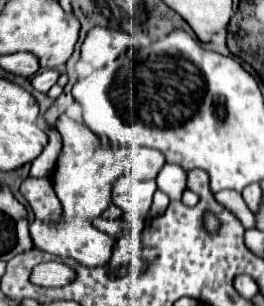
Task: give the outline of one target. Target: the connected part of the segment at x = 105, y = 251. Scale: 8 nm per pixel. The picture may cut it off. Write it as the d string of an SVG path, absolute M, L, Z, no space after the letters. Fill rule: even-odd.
M61 115L55 125L63 137L63 149L51 173L51 183L63 205L63 213L51 223L41 219L31 221L33 245L59 257L71 257L87 267L105 267L107 259L111 259L115 239L99 231L93 225L93 219L111 205L111 183L115 183L121 173L143 173L143 179L155 179L161 169L161 153L147 147L111 147L101 135L91 133L87 125L67 115ZM153 153L155 161L151 159Z

